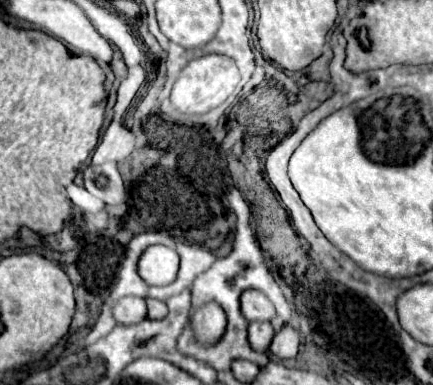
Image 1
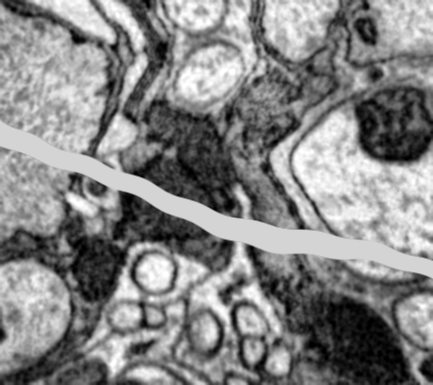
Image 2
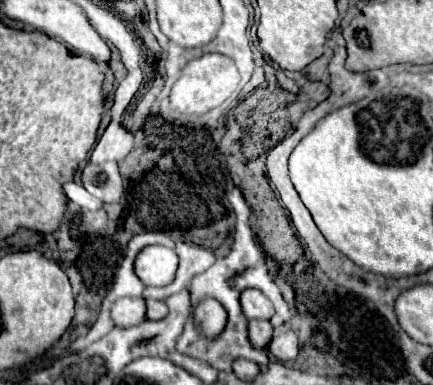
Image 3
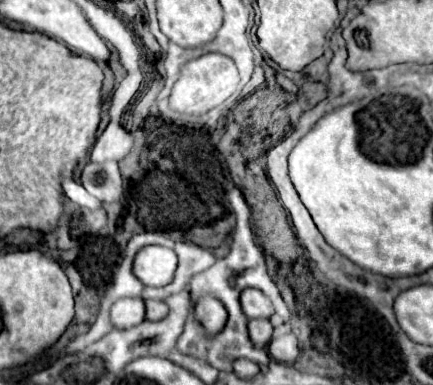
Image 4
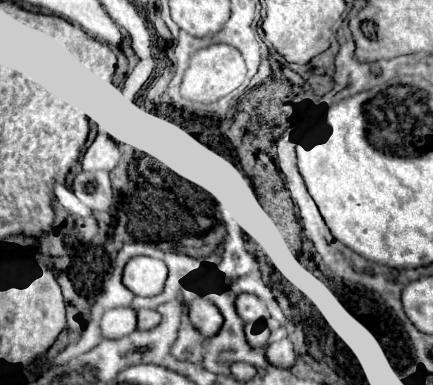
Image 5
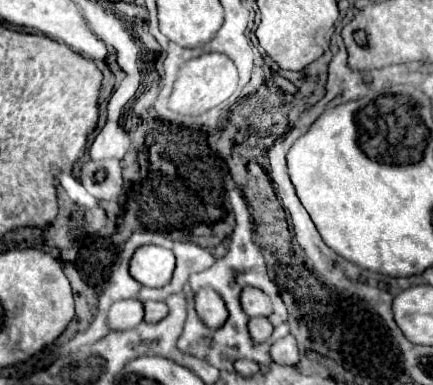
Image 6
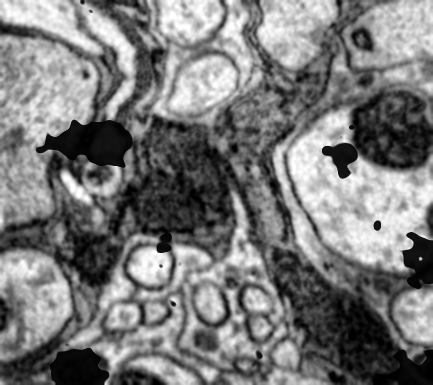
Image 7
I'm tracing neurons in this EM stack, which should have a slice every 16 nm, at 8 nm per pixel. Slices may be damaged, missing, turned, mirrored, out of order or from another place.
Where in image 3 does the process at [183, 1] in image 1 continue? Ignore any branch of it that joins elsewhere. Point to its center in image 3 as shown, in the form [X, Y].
[190, 15]

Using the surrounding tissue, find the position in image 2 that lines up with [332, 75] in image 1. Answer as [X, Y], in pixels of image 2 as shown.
[335, 68]

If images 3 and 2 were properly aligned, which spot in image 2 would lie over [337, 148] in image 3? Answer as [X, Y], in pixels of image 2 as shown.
[339, 142]

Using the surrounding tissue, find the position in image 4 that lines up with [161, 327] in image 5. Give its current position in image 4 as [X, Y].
[168, 319]

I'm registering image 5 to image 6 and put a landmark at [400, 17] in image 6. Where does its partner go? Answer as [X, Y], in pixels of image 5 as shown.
[408, 8]

